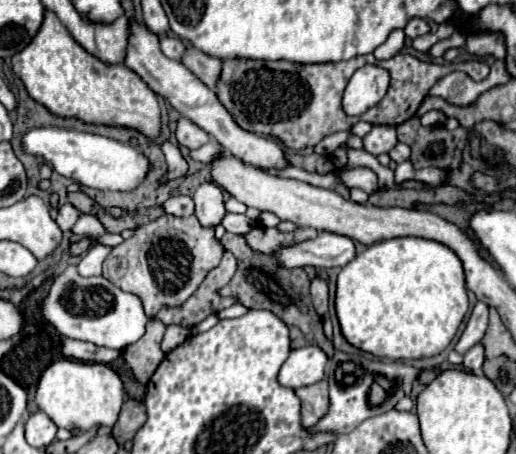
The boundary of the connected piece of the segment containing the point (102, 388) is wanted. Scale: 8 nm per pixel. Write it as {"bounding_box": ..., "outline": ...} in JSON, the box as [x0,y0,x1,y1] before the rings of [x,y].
{"bounding_box":[36,358,124,434],"outline":[[[60,358],[42,372],[36,390],[36,404],[42,412],[48,414],[48,418],[58,428],[76,430],[78,434],[84,434],[96,426],[112,428],[118,420],[124,396],[124,384],[118,372],[114,372],[110,366]]]}

